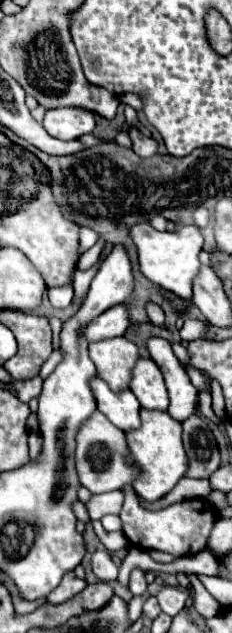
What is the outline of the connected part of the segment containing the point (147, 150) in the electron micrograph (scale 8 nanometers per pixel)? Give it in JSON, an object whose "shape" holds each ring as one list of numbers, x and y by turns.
{"shape":[[132,129,130,137,132,137,132,145,134,145,132,149,134,149,136,155,140,155,140,157,152,157,152,155,156,155,158,143,152,137,144,137,138,129]]}

